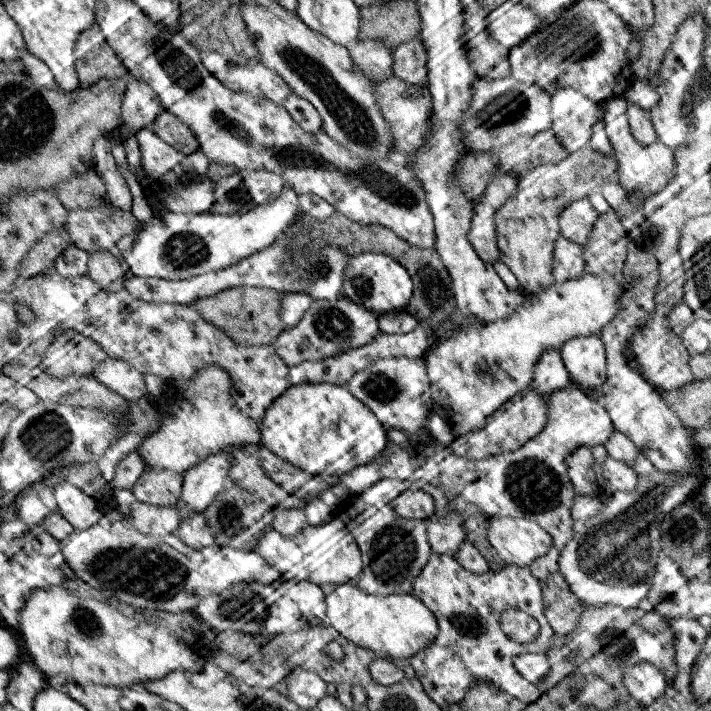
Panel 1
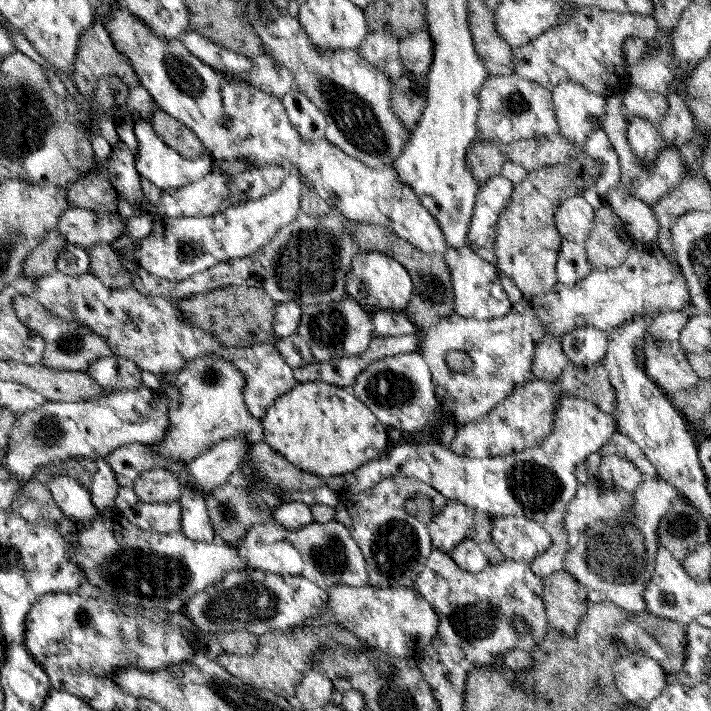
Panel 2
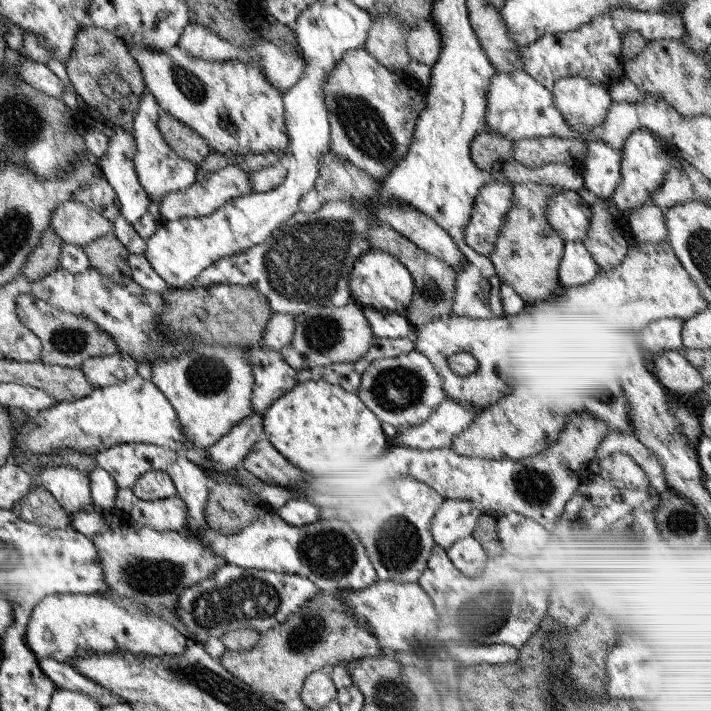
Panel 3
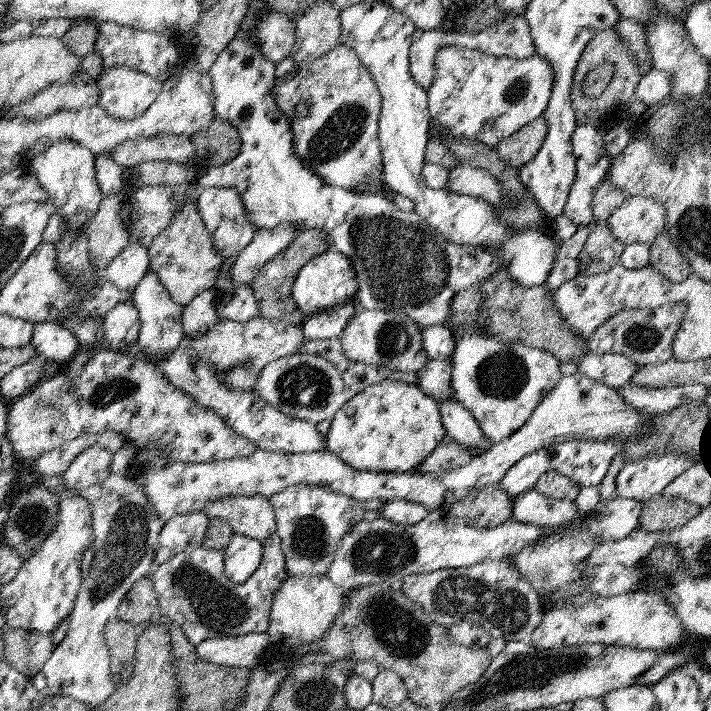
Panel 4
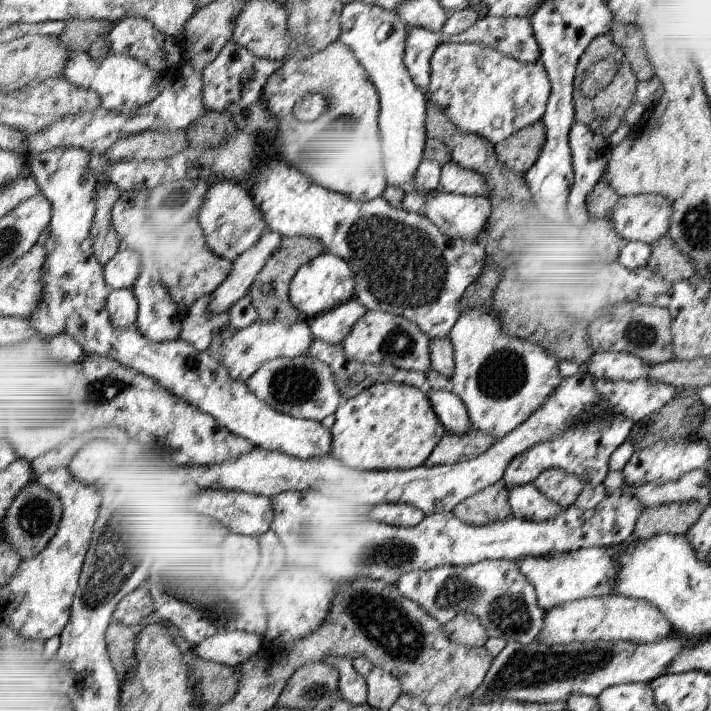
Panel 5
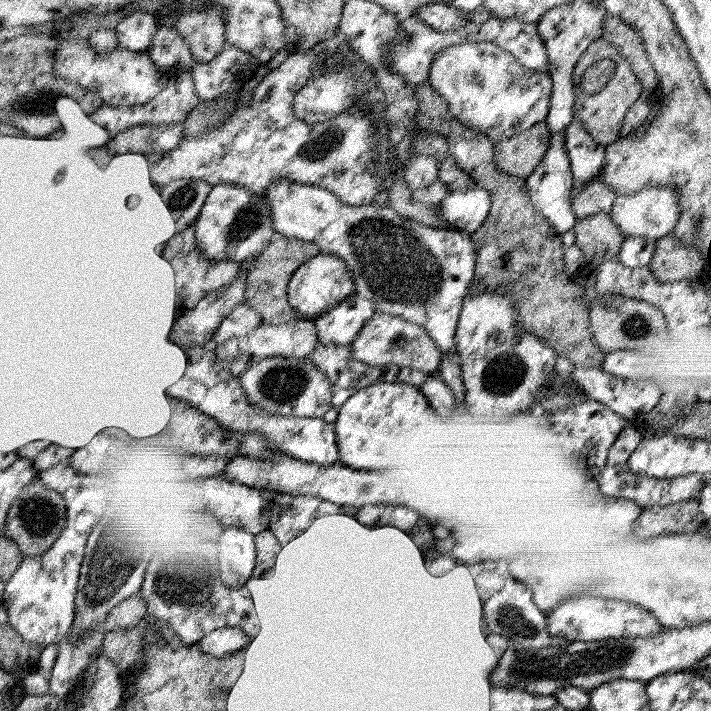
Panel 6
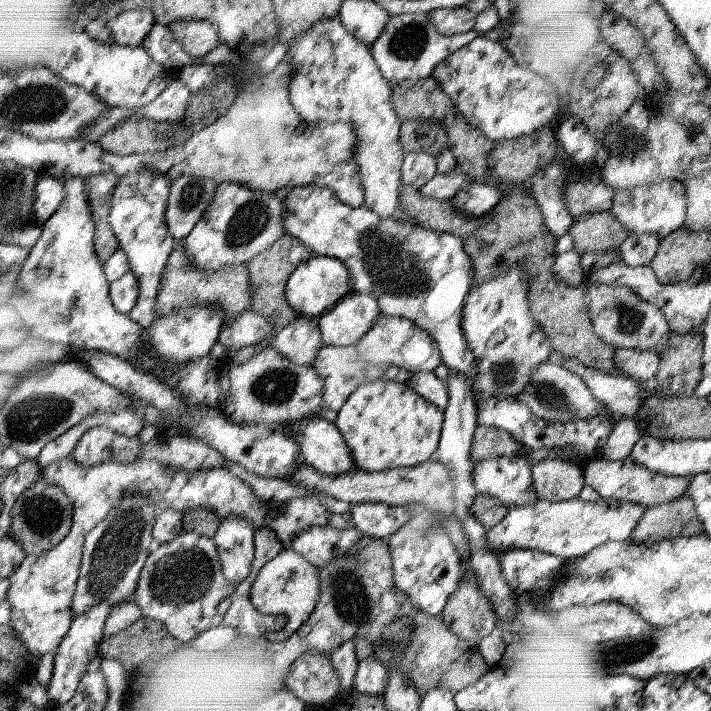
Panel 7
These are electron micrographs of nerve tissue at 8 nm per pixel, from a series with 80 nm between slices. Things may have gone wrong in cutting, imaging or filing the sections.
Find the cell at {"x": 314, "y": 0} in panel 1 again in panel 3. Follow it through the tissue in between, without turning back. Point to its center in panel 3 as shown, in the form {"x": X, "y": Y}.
{"x": 179, "y": 250}

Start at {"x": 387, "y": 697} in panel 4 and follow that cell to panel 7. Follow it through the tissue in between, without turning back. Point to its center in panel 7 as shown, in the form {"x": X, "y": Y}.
{"x": 372, "y": 678}

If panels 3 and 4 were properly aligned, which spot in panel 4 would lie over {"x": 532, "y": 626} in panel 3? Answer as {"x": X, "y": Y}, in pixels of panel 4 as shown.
{"x": 178, "y": 626}

